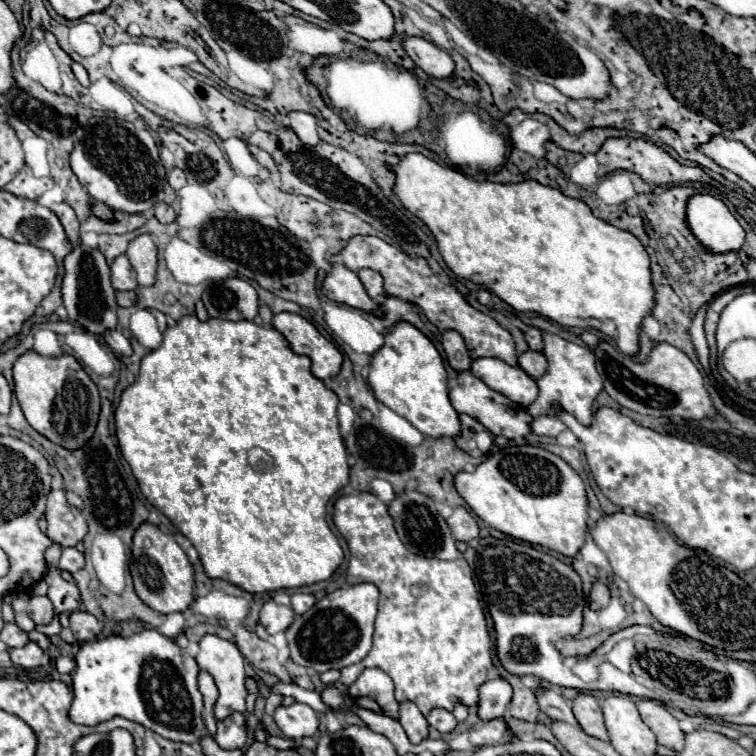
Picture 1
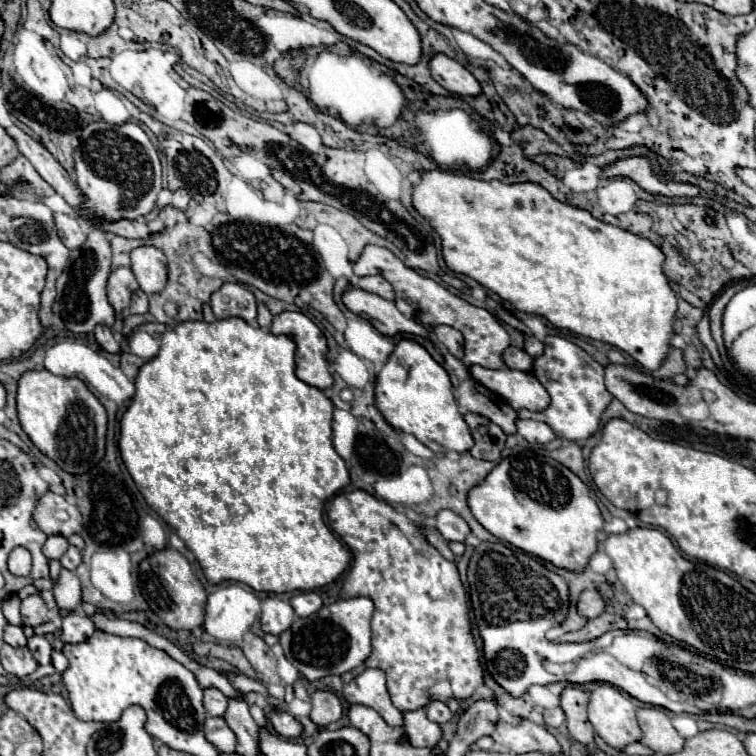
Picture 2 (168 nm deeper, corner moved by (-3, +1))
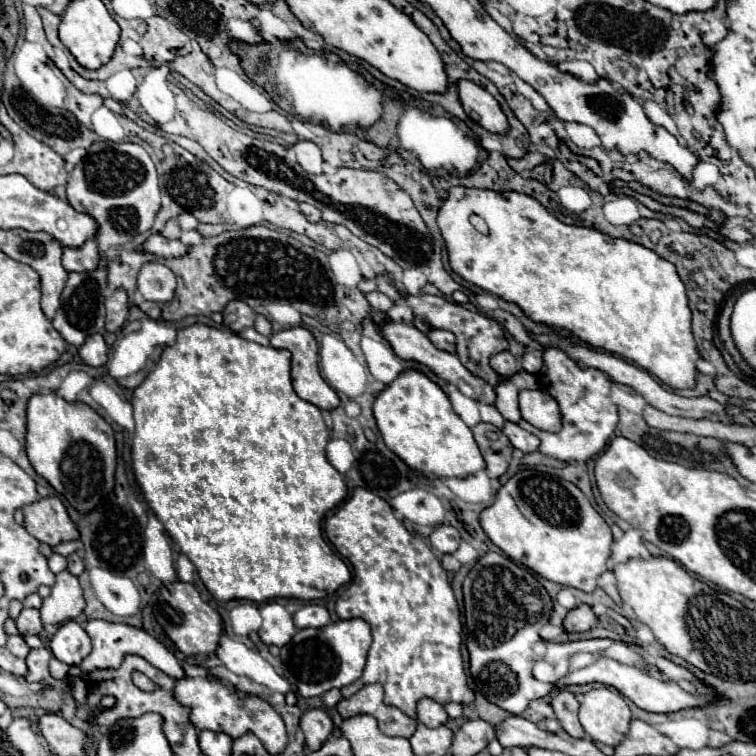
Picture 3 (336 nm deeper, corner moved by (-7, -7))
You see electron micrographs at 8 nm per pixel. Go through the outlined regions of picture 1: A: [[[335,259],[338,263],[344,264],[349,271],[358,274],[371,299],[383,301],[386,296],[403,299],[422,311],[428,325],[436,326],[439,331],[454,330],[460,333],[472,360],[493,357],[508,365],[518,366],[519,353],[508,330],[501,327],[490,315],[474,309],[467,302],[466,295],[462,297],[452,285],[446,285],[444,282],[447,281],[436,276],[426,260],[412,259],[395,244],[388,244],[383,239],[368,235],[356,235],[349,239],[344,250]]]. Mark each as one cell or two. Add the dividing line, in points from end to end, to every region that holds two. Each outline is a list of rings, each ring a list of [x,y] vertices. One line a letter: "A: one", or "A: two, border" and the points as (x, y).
A: two, border (358, 273), (364, 267), (375, 270), (382, 277), (383, 290), (387, 295)

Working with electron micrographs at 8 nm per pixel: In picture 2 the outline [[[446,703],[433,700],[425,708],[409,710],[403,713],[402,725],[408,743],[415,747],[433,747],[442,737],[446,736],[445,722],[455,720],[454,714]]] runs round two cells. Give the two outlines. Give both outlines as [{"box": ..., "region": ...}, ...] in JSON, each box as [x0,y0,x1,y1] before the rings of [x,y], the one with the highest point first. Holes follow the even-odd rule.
[{"box":[424,700,455,727],"region":[[[433,700],[430,702],[428,706],[424,708],[427,714],[427,719],[431,720],[431,722],[436,722],[437,724],[445,727],[445,722],[449,722],[449,720],[455,720],[454,714],[452,714],[451,710],[449,710],[449,706],[446,703]]]},{"box":[402,708,446,747],"region":[[[424,708],[403,713],[403,719],[402,727],[411,746],[433,747],[446,736],[446,732],[441,732],[444,730],[443,726],[427,719]]]}]

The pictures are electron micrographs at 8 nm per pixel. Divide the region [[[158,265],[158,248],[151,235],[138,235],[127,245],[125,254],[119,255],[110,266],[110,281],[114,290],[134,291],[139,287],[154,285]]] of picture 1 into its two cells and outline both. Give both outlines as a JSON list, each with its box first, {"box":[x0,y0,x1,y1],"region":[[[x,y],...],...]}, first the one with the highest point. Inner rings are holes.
[{"box":[126,235,158,287],"region":[[[138,235],[127,245],[126,258],[137,275],[139,287],[154,285],[158,265],[158,248],[151,235]]]},{"box":[109,254,139,292],"region":[[[126,254],[116,257],[109,266],[110,281],[114,290],[121,292],[139,289],[136,272],[126,258]]]}]

